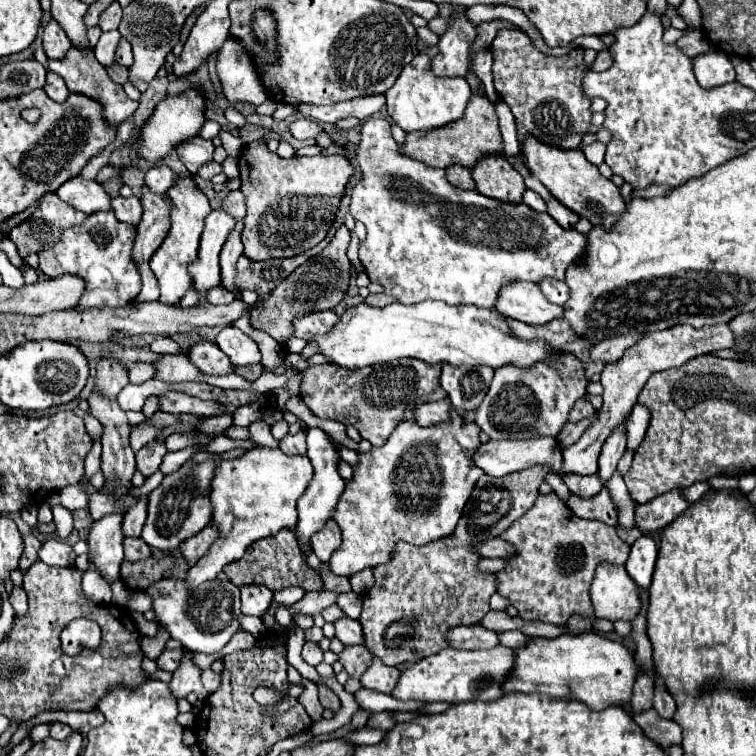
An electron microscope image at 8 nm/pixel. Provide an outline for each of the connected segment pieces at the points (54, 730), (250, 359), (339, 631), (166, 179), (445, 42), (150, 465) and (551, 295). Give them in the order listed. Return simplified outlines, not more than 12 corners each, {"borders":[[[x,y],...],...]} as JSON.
{"borders":[[[48,723],[50,737],[64,739],[72,733],[64,723]],[[232,325],[218,333],[216,345],[234,365],[262,361],[258,345]],[[356,619],[334,621],[336,637],[344,645],[364,643],[362,627]],[[158,163],[146,173],[144,185],[164,195],[176,177],[168,165]],[[456,11],[438,41],[432,71],[466,75],[476,23]],[[146,445],[136,453],[144,477],[158,471],[164,445]],[[544,277],[536,285],[550,303],[564,305],[564,281]]]}

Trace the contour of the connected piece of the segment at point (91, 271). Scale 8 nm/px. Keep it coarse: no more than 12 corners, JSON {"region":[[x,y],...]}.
{"region":[[94,213],[38,253],[50,279],[82,277],[82,309],[134,301],[136,229]]}

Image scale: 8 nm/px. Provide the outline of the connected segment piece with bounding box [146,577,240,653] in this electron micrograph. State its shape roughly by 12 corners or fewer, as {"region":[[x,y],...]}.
{"region":[[166,577],[146,593],[156,621],[188,651],[218,653],[240,629],[204,633],[190,615],[183,579]]}

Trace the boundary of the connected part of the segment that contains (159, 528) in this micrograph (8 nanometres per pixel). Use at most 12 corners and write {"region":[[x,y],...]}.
{"region":[[188,459],[148,495],[142,539],[162,551],[212,521],[222,459]]}

